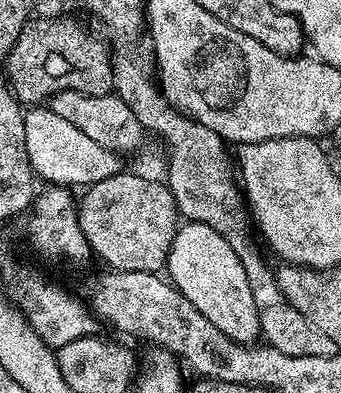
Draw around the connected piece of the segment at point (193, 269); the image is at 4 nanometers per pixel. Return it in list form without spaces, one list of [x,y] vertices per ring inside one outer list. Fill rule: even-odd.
[[[186,221],[176,229],[165,274],[171,285],[179,289],[181,296],[185,296],[185,300],[189,300],[201,316],[206,316],[216,328],[221,328],[229,340],[248,344],[260,341],[257,304],[253,304],[253,288],[249,288],[245,268],[241,268],[237,252],[211,226]]]

